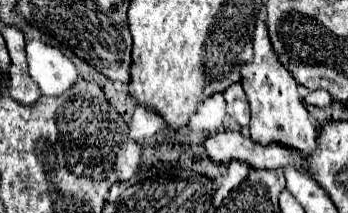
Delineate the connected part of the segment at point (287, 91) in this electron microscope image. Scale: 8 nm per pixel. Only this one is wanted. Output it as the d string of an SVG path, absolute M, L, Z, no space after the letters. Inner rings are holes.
M258 20L254 30L254 60L242 66L242 88L250 102L252 120L250 120L250 136L256 142L280 142L290 144L302 154L310 154L316 148L316 126L310 122L306 104L300 98L298 84L294 76L278 62L278 56L272 50L266 22Z

